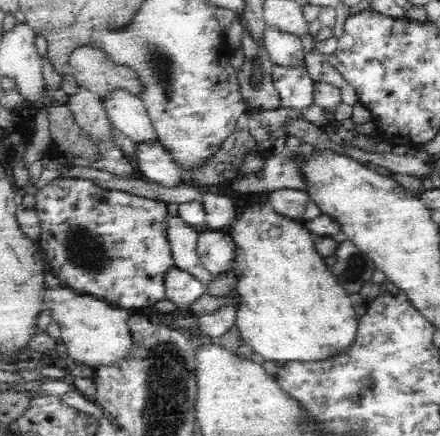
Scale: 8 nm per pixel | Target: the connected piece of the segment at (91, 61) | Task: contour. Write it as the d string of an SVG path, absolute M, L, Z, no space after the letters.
M79 47L68 60L71 74L79 86L102 96L111 90L124 89L141 96L142 85L127 67L115 67L95 47Z

